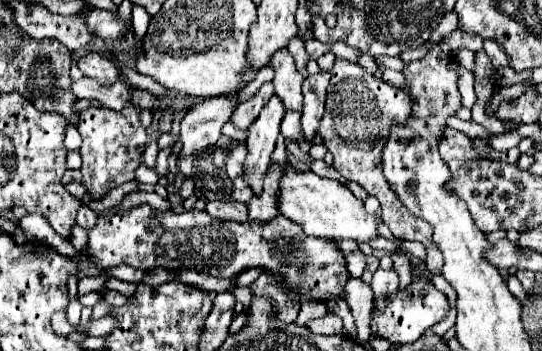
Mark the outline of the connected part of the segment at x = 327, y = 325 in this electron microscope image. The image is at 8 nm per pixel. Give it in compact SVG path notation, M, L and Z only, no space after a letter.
M326 313L322 319L308 321L308 327L314 333L342 333L342 319L334 313Z

